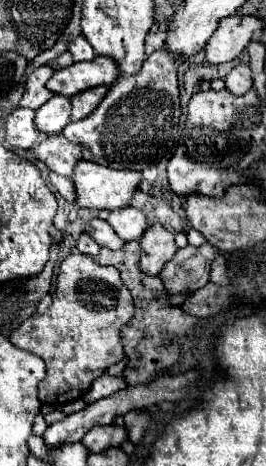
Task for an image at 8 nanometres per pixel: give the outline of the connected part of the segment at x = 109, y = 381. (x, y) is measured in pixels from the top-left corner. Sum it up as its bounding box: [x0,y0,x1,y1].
[82,374,127,404]

